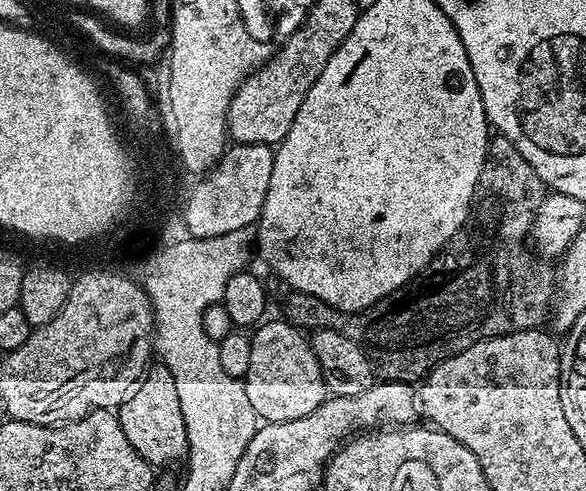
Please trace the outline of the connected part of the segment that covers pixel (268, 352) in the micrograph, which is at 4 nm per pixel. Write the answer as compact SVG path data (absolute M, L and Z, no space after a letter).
M284 319L268 321L256 326L257 334L249 345L249 362L243 374L247 399L251 399L251 407L262 422L303 419L327 399L319 359L310 338L296 325Z

